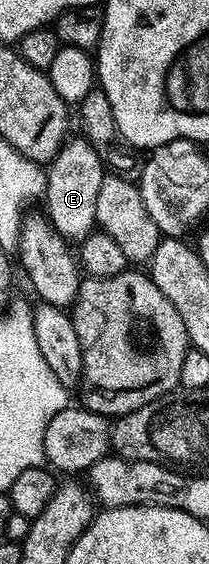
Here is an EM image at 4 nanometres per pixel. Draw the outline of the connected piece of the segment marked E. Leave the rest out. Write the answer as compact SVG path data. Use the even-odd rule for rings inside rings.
M84 137L68 138L63 148L51 160L45 174L47 176L45 215L55 226L56 233L68 241L79 241L83 236L90 235L97 225L95 221L97 196L105 174L105 168L101 157L97 155L97 150L93 149L90 141Z

